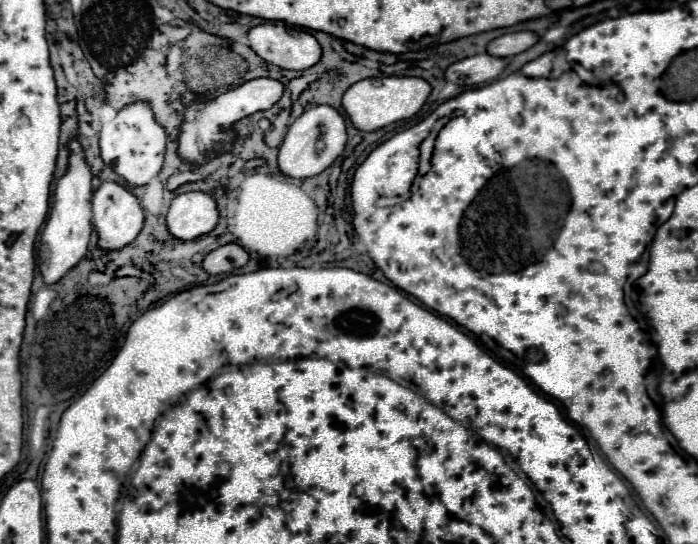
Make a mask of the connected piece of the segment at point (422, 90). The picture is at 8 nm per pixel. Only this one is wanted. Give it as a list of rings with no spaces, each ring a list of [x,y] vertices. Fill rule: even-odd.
[[[414,76],[366,78],[366,80],[352,84],[346,90],[346,94],[342,98],[342,106],[358,130],[372,132],[372,130],[378,130],[392,122],[414,116],[422,108],[422,104],[426,102],[430,92],[432,92],[432,86],[424,78],[414,78]]]

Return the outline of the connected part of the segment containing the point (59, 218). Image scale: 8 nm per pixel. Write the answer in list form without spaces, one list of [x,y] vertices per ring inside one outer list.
[[[76,138],[68,142],[68,150],[70,150],[68,168],[64,176],[56,182],[54,204],[46,220],[46,226],[40,234],[40,248],[38,248],[40,264],[38,266],[46,284],[58,282],[70,268],[74,268],[80,262],[80,258],[86,254],[88,240],[92,234],[92,210],[90,210],[92,170],[90,170],[90,164],[86,162],[82,144]]]

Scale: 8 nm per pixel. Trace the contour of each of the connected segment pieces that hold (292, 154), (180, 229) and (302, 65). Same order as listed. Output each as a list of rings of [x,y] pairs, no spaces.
[[[312,106],[290,128],[278,152],[278,166],[282,174],[292,178],[310,178],[324,172],[346,146],[346,122],[344,116],[332,106]]]
[[[186,192],[178,194],[166,214],[168,230],[180,240],[194,240],[208,234],[218,224],[218,208],[210,194],[206,192]]]
[[[266,22],[248,32],[250,48],[264,60],[286,70],[306,70],[322,56],[322,46],[308,30]]]

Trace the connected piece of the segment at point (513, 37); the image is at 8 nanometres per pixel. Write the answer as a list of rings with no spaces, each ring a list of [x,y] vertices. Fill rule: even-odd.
[[[508,32],[496,40],[492,40],[488,44],[488,54],[498,56],[498,58],[512,58],[524,50],[528,50],[530,46],[534,46],[538,42],[538,34],[536,32]]]

